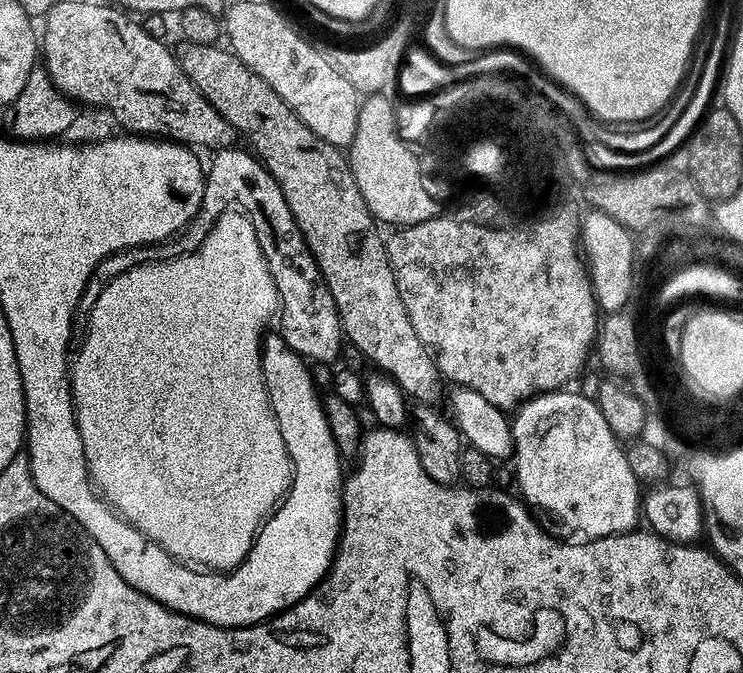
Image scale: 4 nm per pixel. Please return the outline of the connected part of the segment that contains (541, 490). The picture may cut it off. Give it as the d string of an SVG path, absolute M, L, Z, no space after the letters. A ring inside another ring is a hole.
M572 390L533 396L515 409L516 417L511 417L516 480L524 491L523 499L529 505L537 504L545 508L568 527L585 532L583 535L588 538L631 532L642 520L641 481L637 480L634 470L630 470L628 453L606 424L597 401L591 395L579 396L576 392L568 391Z

